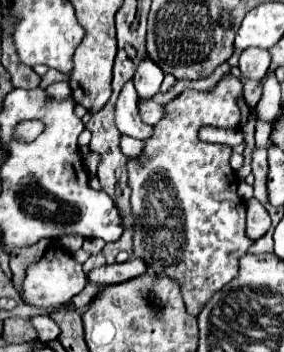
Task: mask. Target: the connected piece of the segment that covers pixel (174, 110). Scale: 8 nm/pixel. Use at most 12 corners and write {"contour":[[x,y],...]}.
{"contour":[[243,85],[185,91],[129,159],[133,251],[187,311],[253,243],[231,147]]}

